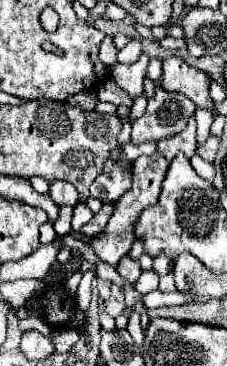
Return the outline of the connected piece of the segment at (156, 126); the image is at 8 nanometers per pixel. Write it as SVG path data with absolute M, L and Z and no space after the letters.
M155 81L155 95L149 99L145 113L133 121L131 143L157 143L159 139L177 135L195 115L195 103L179 93L163 91Z

